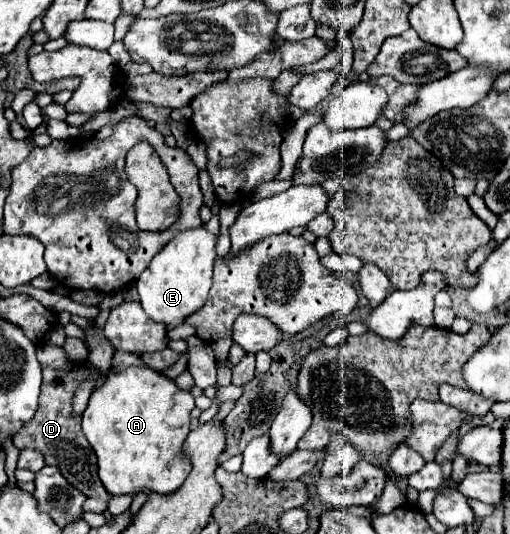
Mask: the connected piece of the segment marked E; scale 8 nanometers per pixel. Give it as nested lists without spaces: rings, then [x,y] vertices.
[[[203,224],[199,228],[179,230],[175,238],[171,238],[171,242],[165,244],[163,250],[157,252],[157,256],[153,256],[153,260],[137,280],[141,306],[149,318],[167,324],[167,328],[173,328],[205,304],[211,288],[213,260],[217,256],[215,246],[217,236],[211,234]]]

